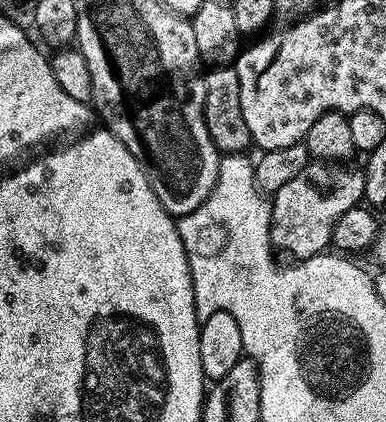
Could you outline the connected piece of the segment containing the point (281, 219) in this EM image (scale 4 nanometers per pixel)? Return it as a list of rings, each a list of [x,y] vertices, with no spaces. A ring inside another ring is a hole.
[[[319,159],[308,162],[305,168],[289,179],[270,198],[271,247],[280,254],[292,253],[295,261],[304,261],[322,253],[332,244],[335,223],[349,209],[358,206],[366,196],[365,173],[362,168],[350,169],[347,163],[330,163]]]

